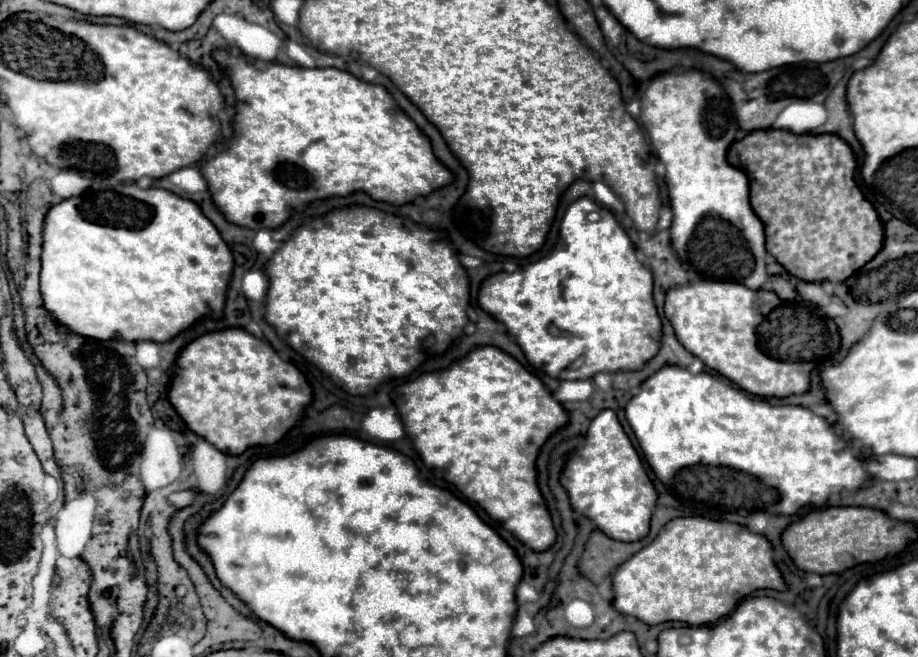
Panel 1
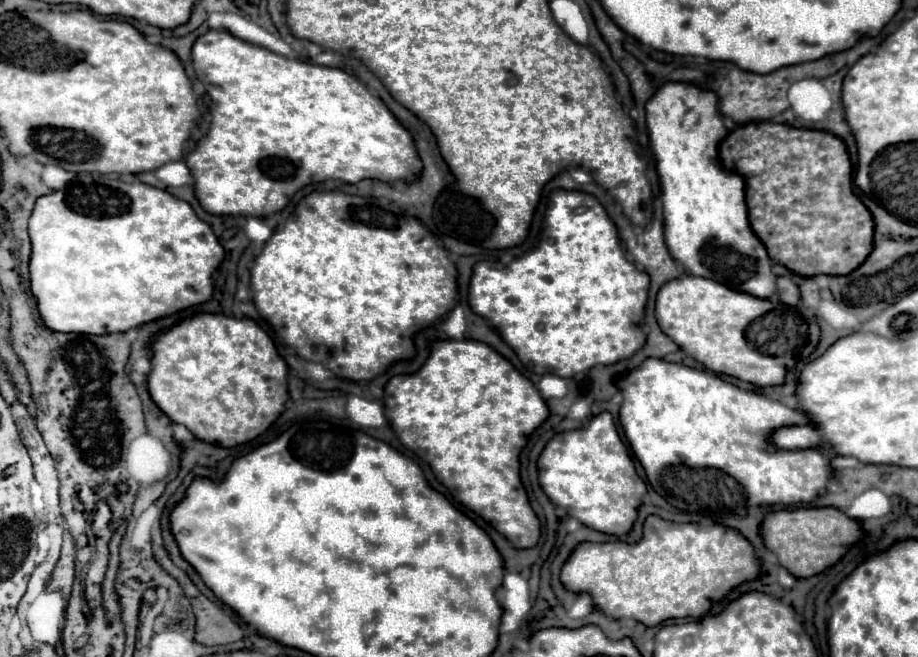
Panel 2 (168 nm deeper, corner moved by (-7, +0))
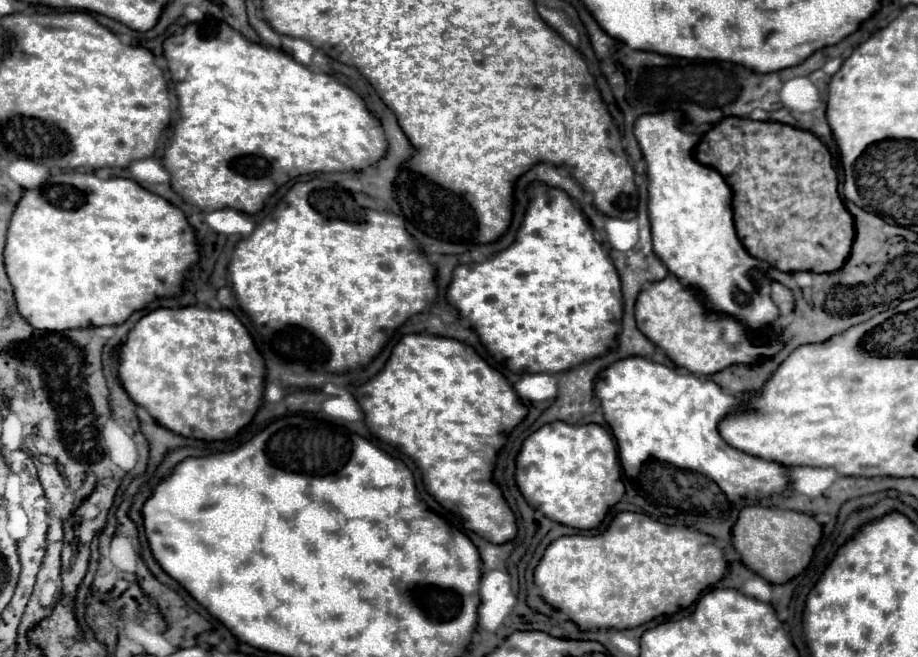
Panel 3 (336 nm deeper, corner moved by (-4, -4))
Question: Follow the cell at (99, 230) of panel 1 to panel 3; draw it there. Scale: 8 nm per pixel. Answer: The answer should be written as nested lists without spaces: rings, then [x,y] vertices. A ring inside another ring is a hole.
[[[52,173],[40,189],[24,191],[10,219],[4,265],[20,315],[40,331],[70,331],[120,325],[158,297],[182,295],[184,275],[200,261],[200,249],[186,215],[132,179],[100,179],[94,173]]]

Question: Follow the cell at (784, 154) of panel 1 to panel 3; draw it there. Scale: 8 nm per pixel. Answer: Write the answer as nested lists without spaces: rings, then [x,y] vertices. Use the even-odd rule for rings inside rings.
[[[740,117],[722,119],[696,147],[696,159],[722,173],[734,191],[734,223],[746,251],[768,261],[778,271],[838,271],[850,257],[854,243],[854,217],[838,195],[838,175],[832,167],[828,147],[810,131],[774,121],[752,121]]]

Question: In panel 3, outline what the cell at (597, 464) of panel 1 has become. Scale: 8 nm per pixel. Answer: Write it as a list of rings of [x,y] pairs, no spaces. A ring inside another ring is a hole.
[[[554,421],[532,433],[516,459],[516,483],[532,507],[552,521],[576,529],[596,529],[602,525],[608,511],[626,493],[620,479],[616,443],[596,423],[568,425]]]

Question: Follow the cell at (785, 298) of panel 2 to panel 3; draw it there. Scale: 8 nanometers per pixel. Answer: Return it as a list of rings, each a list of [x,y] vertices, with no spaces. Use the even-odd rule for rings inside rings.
[[[776,281],[772,283],[772,299],[780,309],[780,315],[788,315],[794,309],[794,295],[782,283],[776,283]]]

